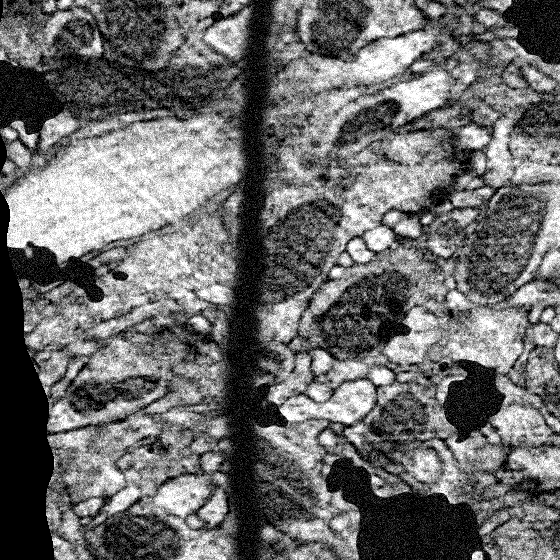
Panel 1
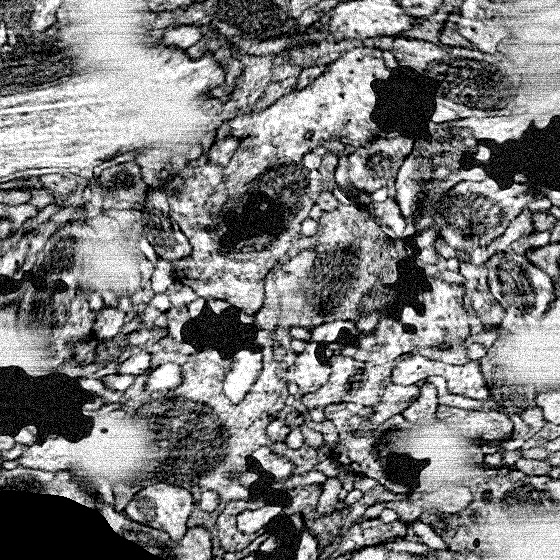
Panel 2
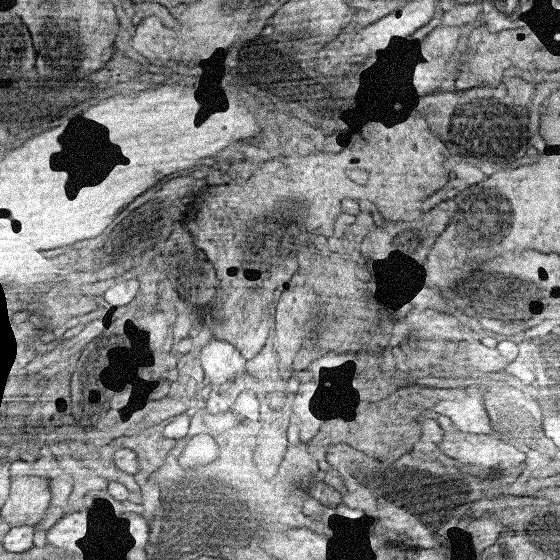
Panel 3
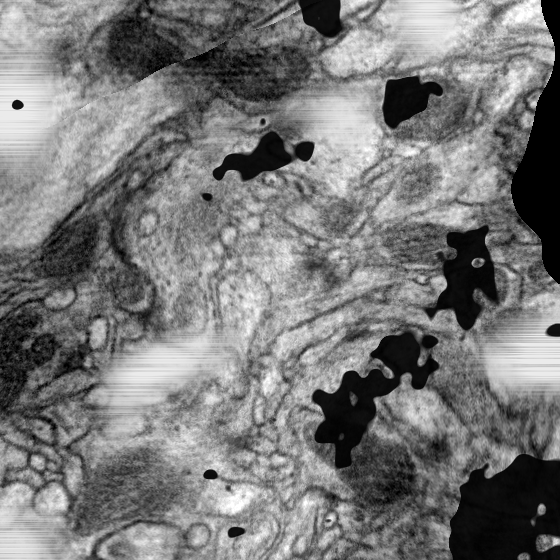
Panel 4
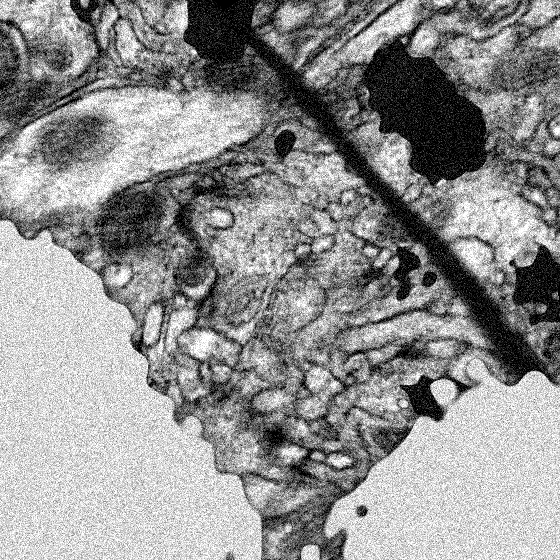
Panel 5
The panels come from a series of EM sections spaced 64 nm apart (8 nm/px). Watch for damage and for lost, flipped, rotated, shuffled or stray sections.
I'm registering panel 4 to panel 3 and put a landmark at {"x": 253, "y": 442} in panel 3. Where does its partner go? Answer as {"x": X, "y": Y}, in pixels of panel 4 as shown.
{"x": 187, "y": 414}

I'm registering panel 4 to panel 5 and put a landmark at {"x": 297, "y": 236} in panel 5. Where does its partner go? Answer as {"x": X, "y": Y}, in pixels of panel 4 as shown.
{"x": 219, "y": 217}

